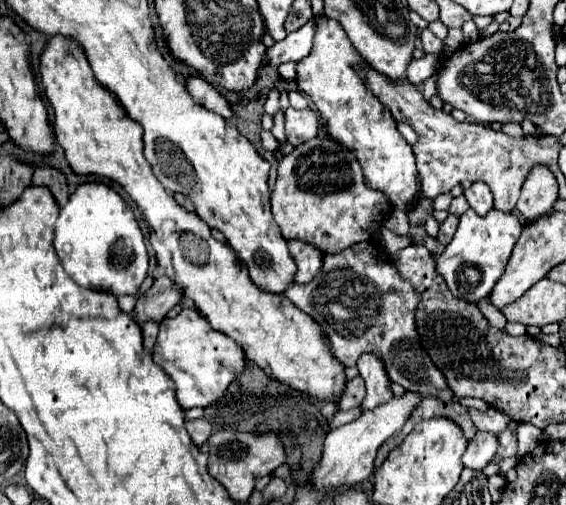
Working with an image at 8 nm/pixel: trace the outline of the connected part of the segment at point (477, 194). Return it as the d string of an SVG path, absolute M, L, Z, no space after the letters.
M473 183L469 189L465 189L465 199L469 201L471 209L477 211L481 217L487 215L493 209L493 197L491 189L485 183Z

